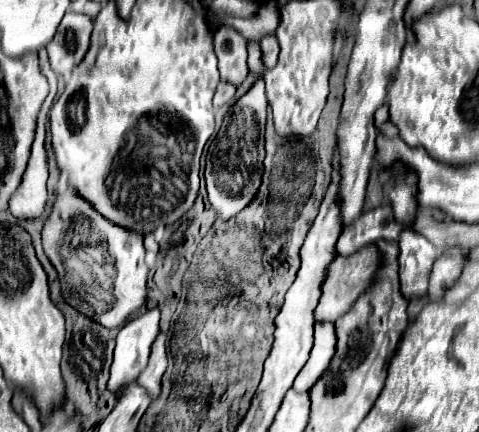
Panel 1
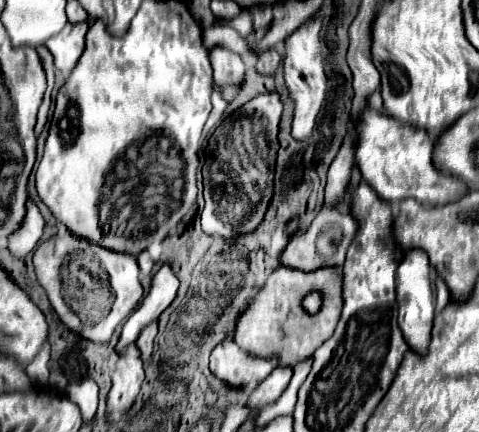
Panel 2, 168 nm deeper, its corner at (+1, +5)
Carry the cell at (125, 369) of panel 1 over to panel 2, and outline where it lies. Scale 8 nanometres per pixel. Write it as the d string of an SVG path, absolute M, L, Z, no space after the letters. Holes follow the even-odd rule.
M162 265L158 269L158 273L152 277L152 287L150 287L148 295L144 297L140 307L124 323L122 337L120 337L118 345L116 345L116 351L122 351L122 347L126 347L128 343L134 343L138 339L140 331L150 321L156 321L158 315L174 301L176 291L178 291L178 279L174 275L172 267L170 265Z

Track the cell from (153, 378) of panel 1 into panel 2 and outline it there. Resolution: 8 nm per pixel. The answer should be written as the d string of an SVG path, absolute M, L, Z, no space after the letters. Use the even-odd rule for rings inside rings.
M154 321L154 323L150 323L144 331L142 331L142 335L138 337L138 347L140 347L140 351L142 351L142 359L150 359L150 355L152 355L152 347L154 347L154 337L156 337L156 333L158 333L158 323Z

